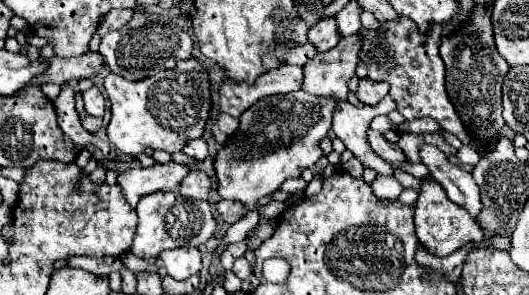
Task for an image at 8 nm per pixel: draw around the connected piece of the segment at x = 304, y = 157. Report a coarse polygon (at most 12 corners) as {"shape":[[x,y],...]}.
{"shape":[[263,97],[215,157],[251,211],[323,157],[337,101]]}

